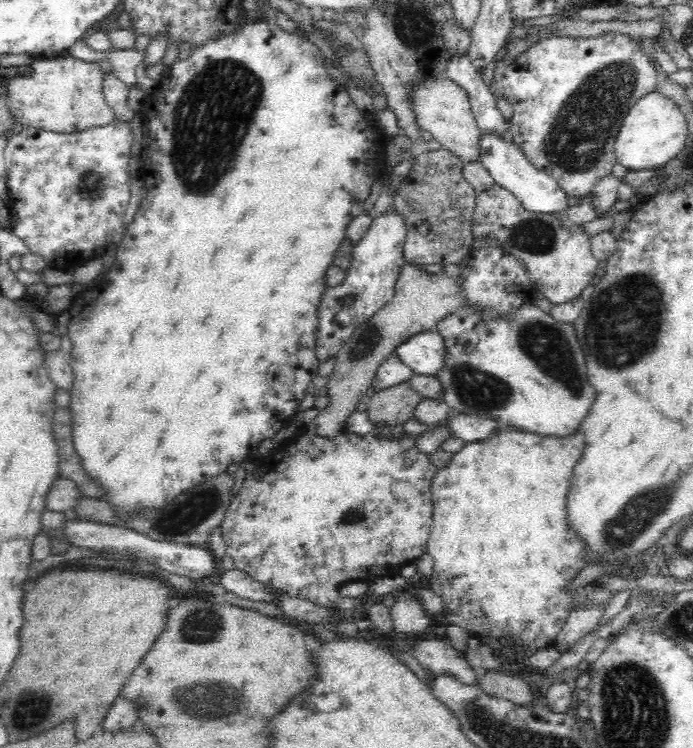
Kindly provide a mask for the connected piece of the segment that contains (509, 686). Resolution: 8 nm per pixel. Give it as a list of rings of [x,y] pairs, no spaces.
[[[487,670],[480,677],[480,687],[498,699],[504,698],[517,706],[532,706],[534,694],[528,682],[515,675],[507,675],[503,671]]]

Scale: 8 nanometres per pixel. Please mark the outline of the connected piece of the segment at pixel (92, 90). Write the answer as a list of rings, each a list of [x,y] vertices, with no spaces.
[[[56,56],[49,59],[36,59],[31,62],[30,64],[33,74],[29,77],[26,75],[17,75],[12,78],[10,84],[7,88],[7,105],[10,112],[13,114],[13,118],[22,124],[23,128],[37,128],[37,129],[46,129],[50,132],[57,132],[57,133],[72,133],[72,132],[80,132],[83,129],[88,128],[89,126],[94,125],[106,125],[109,122],[114,120],[114,113],[112,113],[112,109],[107,105],[107,102],[104,98],[103,93],[103,82],[105,73],[102,72],[102,68],[100,67],[99,63],[97,62],[87,62],[83,61],[82,59],[76,59],[75,57],[65,57],[65,56]]]

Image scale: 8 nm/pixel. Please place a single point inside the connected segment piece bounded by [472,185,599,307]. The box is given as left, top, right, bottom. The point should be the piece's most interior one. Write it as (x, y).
(557, 253)

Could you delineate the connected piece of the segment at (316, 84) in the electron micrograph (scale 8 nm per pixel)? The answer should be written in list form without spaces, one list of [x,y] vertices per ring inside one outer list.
[[[265,14],[260,20],[254,23],[246,22],[244,26],[232,30],[230,34],[212,38],[212,40],[204,40],[202,44],[198,44],[191,50],[190,56],[185,60],[177,59],[172,66],[166,71],[163,78],[157,83],[156,90],[152,90],[152,94],[145,94],[140,102],[138,113],[140,118],[148,124],[148,146],[146,150],[142,150],[142,154],[146,156],[141,160],[140,166],[140,180],[145,183],[146,197],[142,200],[140,208],[135,215],[132,223],[124,229],[124,237],[119,242],[116,252],[116,259],[113,265],[108,270],[108,274],[104,276],[108,286],[98,286],[100,288],[100,296],[98,300],[104,304],[94,304],[94,306],[84,306],[86,314],[96,312],[102,318],[88,318],[88,316],[74,316],[68,320],[66,328],[63,330],[70,337],[72,342],[72,349],[68,356],[70,357],[69,363],[72,365],[74,371],[74,384],[69,390],[69,409],[72,413],[72,430],[75,449],[83,460],[84,470],[107,490],[105,499],[111,502],[117,512],[121,514],[128,514],[132,510],[139,508],[162,508],[164,504],[168,504],[170,500],[174,500],[180,492],[194,488],[194,486],[201,484],[211,476],[216,476],[228,468],[230,464],[240,464],[242,462],[251,463],[255,450],[259,448],[260,443],[266,438],[272,438],[278,430],[284,427],[289,422],[290,416],[296,412],[298,404],[304,400],[306,395],[306,388],[314,376],[318,374],[318,367],[320,362],[317,357],[316,336],[318,336],[319,329],[319,306],[324,291],[328,288],[326,284],[326,270],[334,264],[334,257],[337,250],[342,246],[342,242],[347,239],[346,228],[348,224],[365,212],[365,202],[370,194],[370,188],[374,184],[374,179],[380,177],[387,171],[388,165],[385,160],[385,146],[388,138],[384,135],[382,129],[376,130],[376,117],[372,113],[358,110],[356,104],[350,99],[348,91],[344,90],[340,84],[336,84],[328,70],[326,70],[326,60],[322,56],[322,52],[314,43],[308,39],[290,34],[283,30],[271,17]]]

